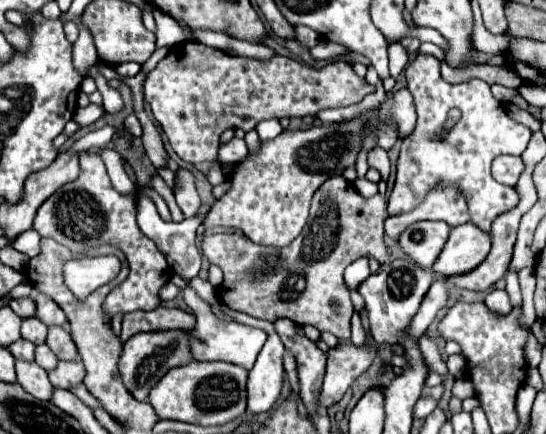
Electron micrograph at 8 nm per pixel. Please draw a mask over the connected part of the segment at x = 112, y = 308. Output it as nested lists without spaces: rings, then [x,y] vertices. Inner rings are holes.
[[[79,153],[81,173],[75,181],[57,189],[43,205],[37,209],[33,229],[41,237],[51,237],[57,243],[65,245],[73,253],[83,253],[89,249],[89,243],[105,243],[105,233],[109,233],[111,245],[121,249],[129,263],[127,279],[117,285],[103,303],[103,313],[111,321],[115,315],[137,311],[137,309],[157,309],[161,305],[159,291],[165,281],[165,257],[155,247],[151,239],[147,239],[137,225],[137,195],[121,195],[113,189],[105,165],[95,153]]]

